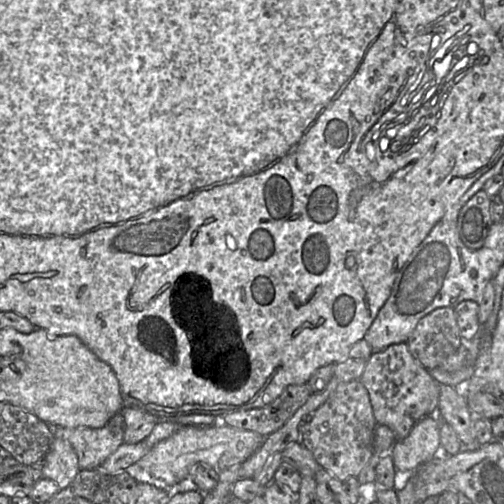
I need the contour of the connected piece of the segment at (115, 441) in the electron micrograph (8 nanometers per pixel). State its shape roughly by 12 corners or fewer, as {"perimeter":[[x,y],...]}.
{"perimeter":[[121,410],[102,428],[50,427],[71,444],[80,470],[123,443]]}

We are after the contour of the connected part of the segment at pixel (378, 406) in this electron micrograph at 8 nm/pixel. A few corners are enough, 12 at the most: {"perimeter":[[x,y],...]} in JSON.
{"perimeter":[[406,343],[373,352],[360,381],[377,424],[404,439],[437,413],[440,384]]}

